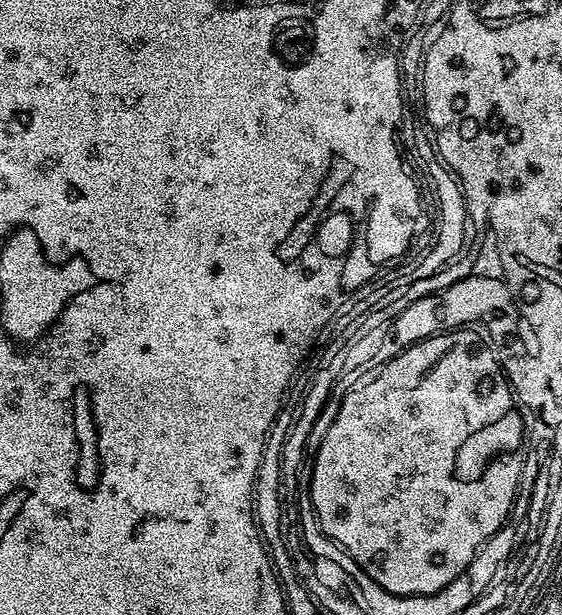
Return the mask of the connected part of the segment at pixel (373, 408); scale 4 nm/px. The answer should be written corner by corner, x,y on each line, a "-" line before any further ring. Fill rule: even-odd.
449,343
419,349
408,345
375,369
369,379
355,385
358,386
343,395
342,402
338,405
338,414
328,421
326,434
318,445
318,456
314,459
310,503
314,507
318,526
384,591
394,593
397,597
427,597
429,593
439,593
474,562
478,550
506,524
510,510
514,508
528,448
526,413
520,411
516,403
510,380
494,373
494,368
489,365
484,350
480,347
472,351
459,351
455,345

